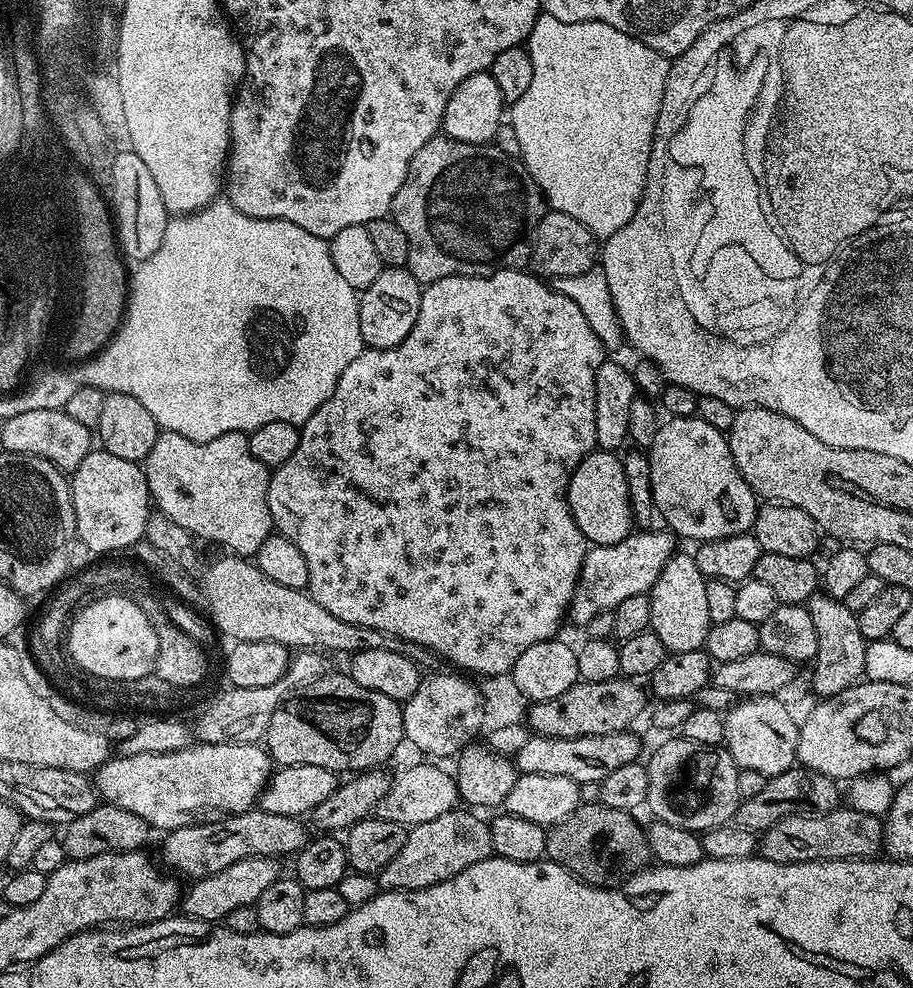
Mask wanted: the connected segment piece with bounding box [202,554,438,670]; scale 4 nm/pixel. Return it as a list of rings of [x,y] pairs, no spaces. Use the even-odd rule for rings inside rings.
[[[224,554],[221,560],[214,561],[207,568],[208,565],[202,572],[204,604],[217,630],[229,636],[229,641],[278,642],[290,650],[323,650],[328,654],[390,650],[394,654],[402,654],[402,658],[410,658],[410,662],[425,669],[437,667],[437,657],[428,649],[382,630],[370,630],[370,626],[354,626],[354,622],[342,622],[342,618],[334,618],[334,614],[318,606],[318,602],[314,602],[307,591],[281,586],[279,582],[274,582],[274,578],[266,578],[266,574],[262,574],[260,567],[251,559]]]

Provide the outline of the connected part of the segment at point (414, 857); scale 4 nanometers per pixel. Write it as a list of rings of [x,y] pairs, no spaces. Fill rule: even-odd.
[[[460,811],[438,814],[434,822],[409,827],[402,850],[398,850],[378,873],[379,887],[389,892],[413,892],[426,886],[438,886],[438,882],[454,878],[454,874],[466,870],[466,866],[474,866],[474,862],[482,862],[493,855],[489,821],[479,820],[475,811]]]

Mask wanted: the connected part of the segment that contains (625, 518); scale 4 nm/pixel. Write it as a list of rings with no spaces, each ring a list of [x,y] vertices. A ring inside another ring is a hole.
[[[594,450],[574,470],[568,487],[570,514],[589,545],[617,544],[634,531],[632,503],[626,490],[624,461],[616,452]]]

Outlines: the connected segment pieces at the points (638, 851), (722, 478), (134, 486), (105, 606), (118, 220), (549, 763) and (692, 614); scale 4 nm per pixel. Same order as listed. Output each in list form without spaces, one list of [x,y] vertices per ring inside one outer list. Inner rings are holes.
[[[602,803],[581,804],[562,822],[551,825],[547,829],[546,856],[556,864],[562,865],[567,872],[573,872],[579,880],[593,884],[596,888],[614,888],[623,885],[637,872],[649,867],[653,859],[648,845],[648,833],[645,825],[636,821],[637,817],[631,812],[614,810]]]
[[[673,416],[660,425],[652,447],[647,449],[650,462],[650,482],[652,483],[652,502],[655,511],[665,520],[667,527],[677,537],[703,542],[730,538],[734,534],[751,532],[756,521],[758,497],[751,486],[742,478],[734,458],[730,454],[728,437],[714,430],[710,422],[702,422],[699,416]]]
[[[93,450],[82,458],[75,472],[71,473],[72,501],[76,515],[76,534],[93,554],[99,552],[120,552],[131,549],[132,545],[144,539],[146,522],[154,508],[154,501],[148,495],[148,483],[143,467],[137,461],[118,458],[103,450]]]
[[[124,594],[115,595],[101,595],[91,602],[85,603],[73,615],[68,624],[68,653],[72,655],[72,661],[81,672],[89,672],[98,678],[121,681],[151,676],[156,671],[158,634],[154,634],[154,626],[150,626],[150,618],[146,618],[146,614],[135,599]]]
[[[131,150],[117,151],[114,158],[112,183],[110,185],[110,208],[114,213],[115,233],[118,237],[119,251],[129,261],[148,260],[158,246],[162,246],[162,234],[166,234],[166,226],[170,213],[162,202],[162,194],[158,194],[158,185],[150,175],[150,170]]]
[[[632,730],[583,736],[582,738],[550,738],[549,736],[529,735],[526,746],[518,750],[514,757],[516,771],[520,774],[562,774],[577,784],[596,782],[606,778],[614,770],[627,764],[635,764],[640,757],[640,740]]]
[[[680,550],[668,559],[666,566],[662,566],[662,574],[658,574],[647,598],[650,602],[650,631],[658,634],[669,653],[703,649],[706,634],[713,625],[706,603],[707,585],[708,580],[702,570],[698,570],[695,555],[688,553],[687,556]]]

